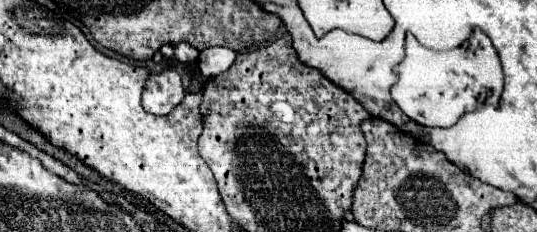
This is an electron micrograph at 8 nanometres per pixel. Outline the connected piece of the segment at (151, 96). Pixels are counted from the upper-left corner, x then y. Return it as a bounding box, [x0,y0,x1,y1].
[143,69,185,115]

